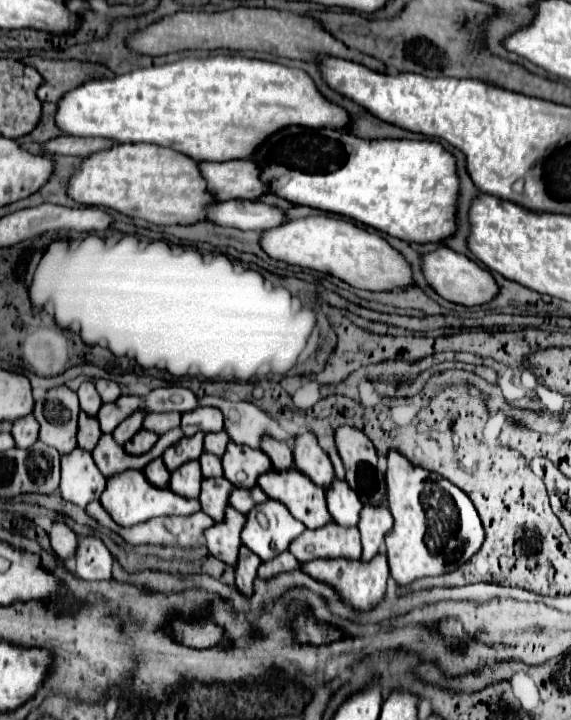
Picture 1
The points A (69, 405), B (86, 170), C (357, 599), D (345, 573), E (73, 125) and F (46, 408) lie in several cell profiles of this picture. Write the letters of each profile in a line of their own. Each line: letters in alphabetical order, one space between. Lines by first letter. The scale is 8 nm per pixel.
A F
B
C D
E

